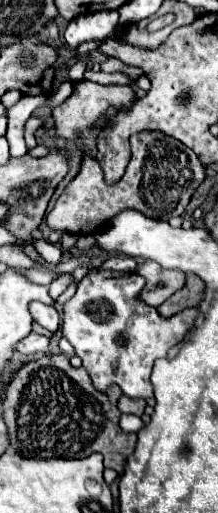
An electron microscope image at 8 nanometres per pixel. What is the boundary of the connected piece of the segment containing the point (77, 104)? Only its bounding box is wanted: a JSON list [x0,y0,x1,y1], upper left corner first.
[54,81,134,141]

